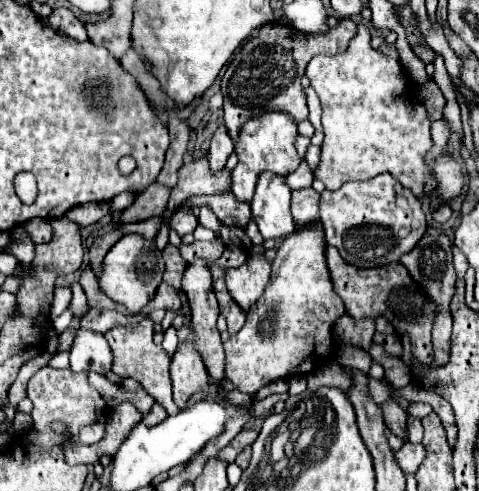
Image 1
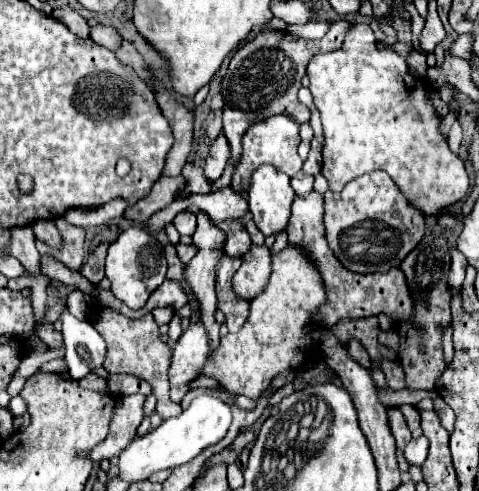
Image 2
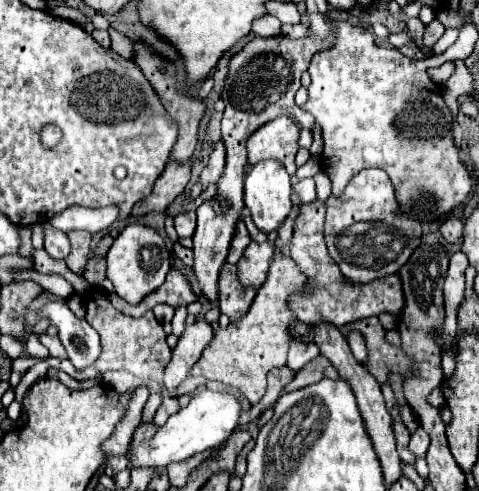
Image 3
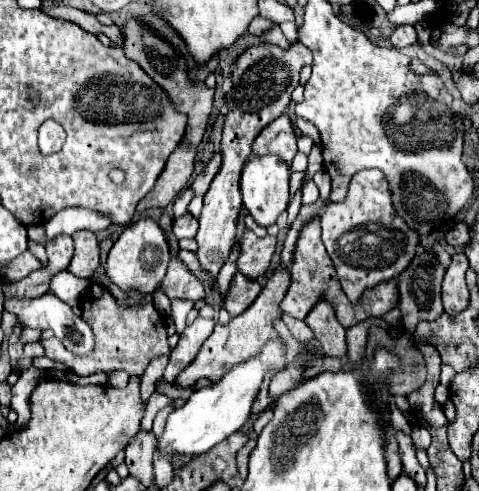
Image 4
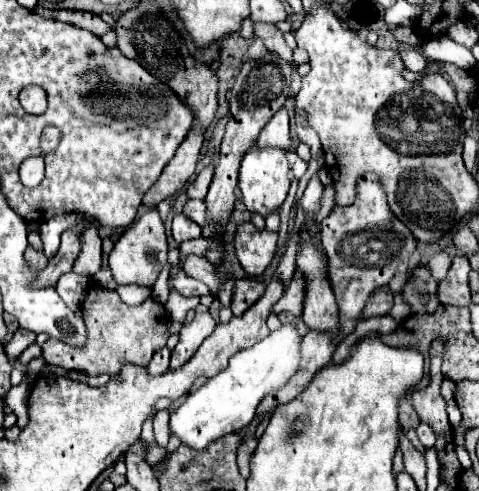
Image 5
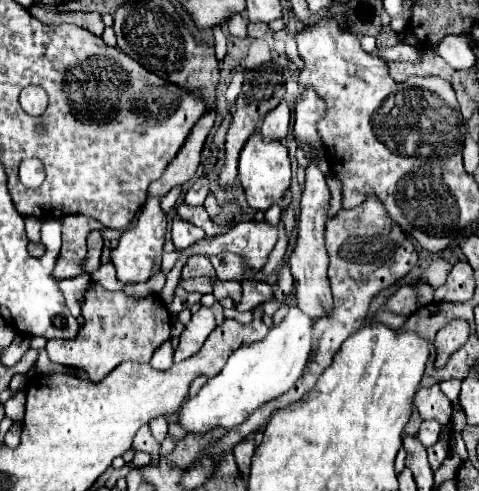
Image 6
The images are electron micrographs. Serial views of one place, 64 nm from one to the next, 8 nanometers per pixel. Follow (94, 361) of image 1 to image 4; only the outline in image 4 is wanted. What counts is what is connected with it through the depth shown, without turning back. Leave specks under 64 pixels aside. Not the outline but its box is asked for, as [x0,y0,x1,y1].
[4,294,94,356]

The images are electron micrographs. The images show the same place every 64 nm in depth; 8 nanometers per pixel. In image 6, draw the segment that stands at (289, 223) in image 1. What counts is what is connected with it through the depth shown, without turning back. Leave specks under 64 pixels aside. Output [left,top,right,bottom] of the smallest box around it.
[240,132,290,212]

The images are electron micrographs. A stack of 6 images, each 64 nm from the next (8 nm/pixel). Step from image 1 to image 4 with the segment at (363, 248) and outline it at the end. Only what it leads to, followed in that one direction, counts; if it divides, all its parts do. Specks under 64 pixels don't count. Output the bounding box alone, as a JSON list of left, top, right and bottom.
[322,170,420,302]

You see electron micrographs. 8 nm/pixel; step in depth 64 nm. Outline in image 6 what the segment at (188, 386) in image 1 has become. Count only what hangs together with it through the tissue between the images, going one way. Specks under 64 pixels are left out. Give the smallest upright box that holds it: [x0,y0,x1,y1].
[174,306,216,362]

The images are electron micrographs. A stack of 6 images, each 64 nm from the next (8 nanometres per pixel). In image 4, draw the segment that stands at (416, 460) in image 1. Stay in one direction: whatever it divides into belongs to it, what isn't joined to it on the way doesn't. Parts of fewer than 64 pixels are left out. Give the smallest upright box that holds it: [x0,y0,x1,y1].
[412,424,432,450]

